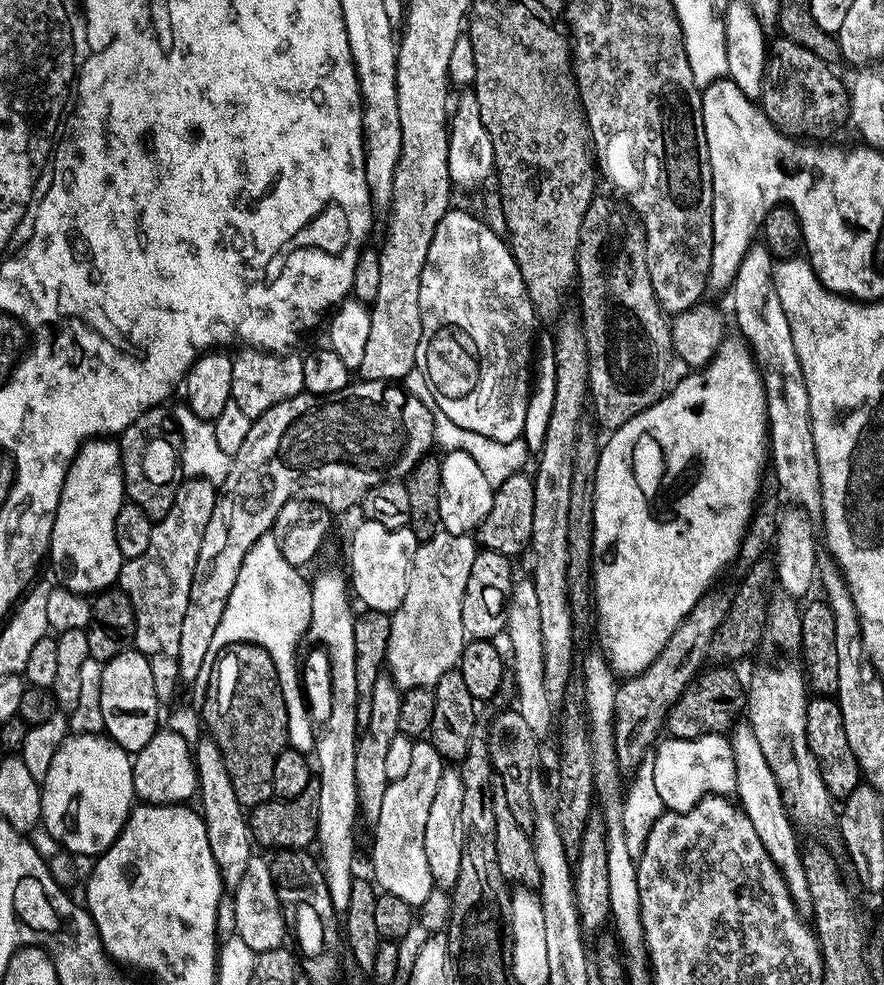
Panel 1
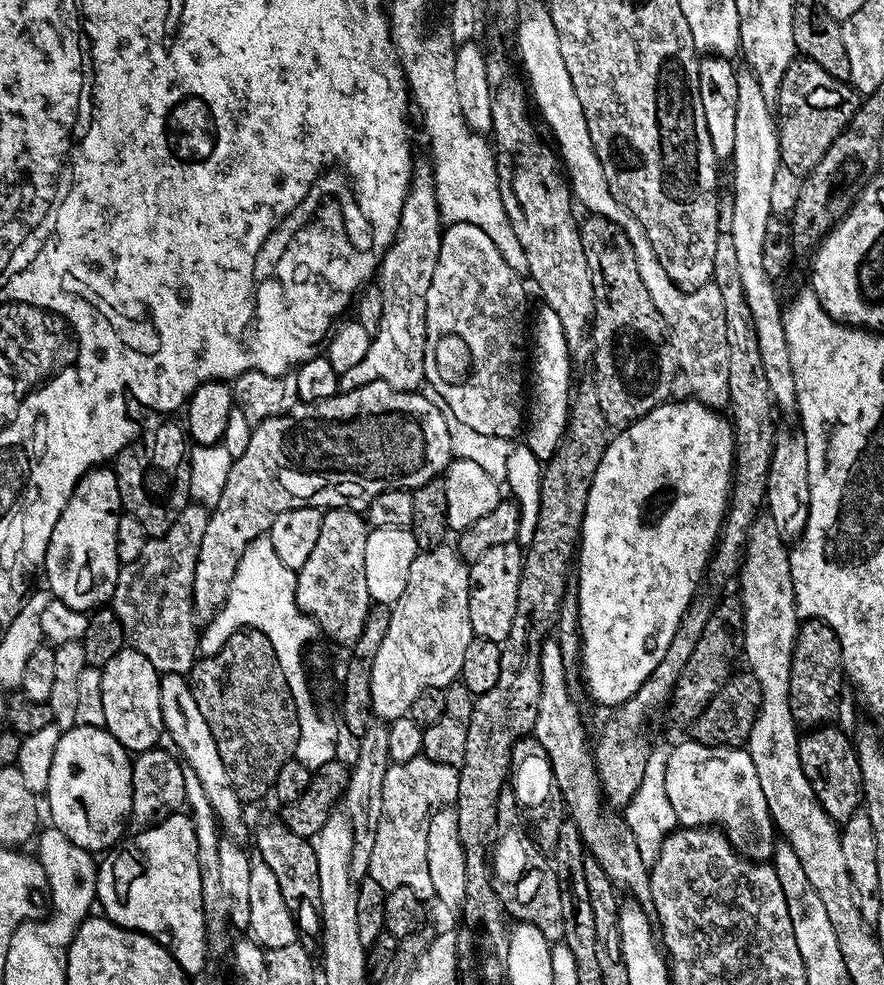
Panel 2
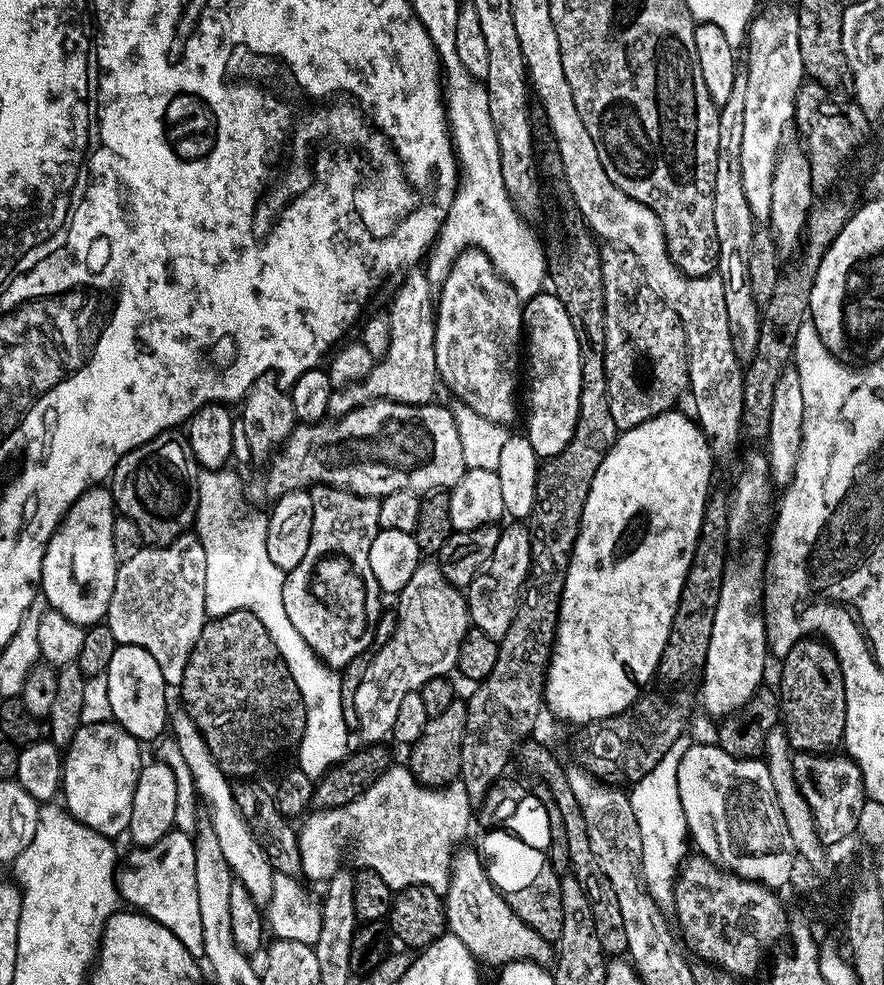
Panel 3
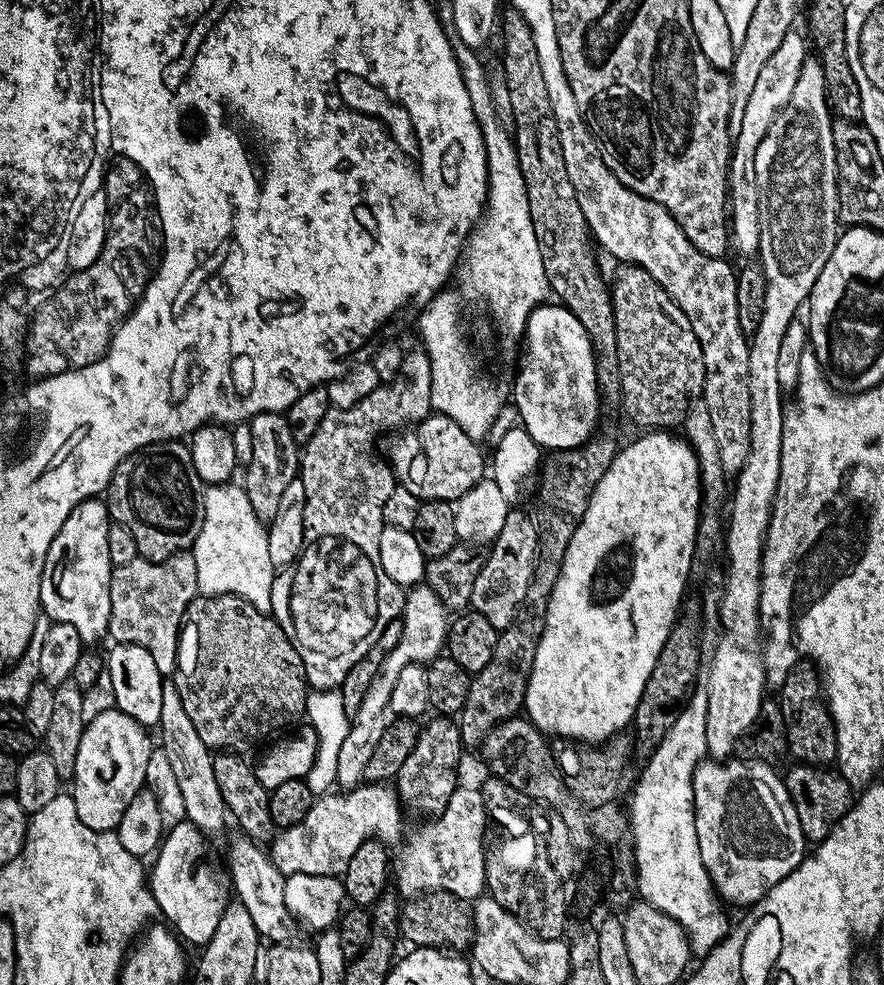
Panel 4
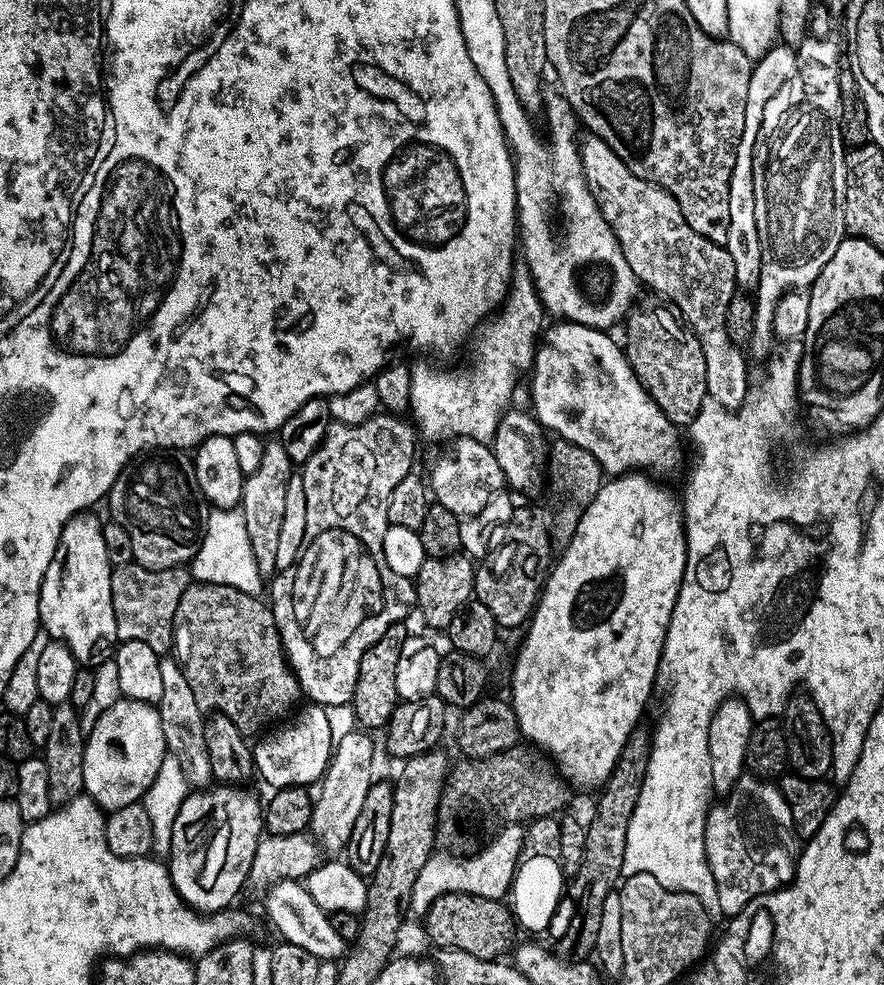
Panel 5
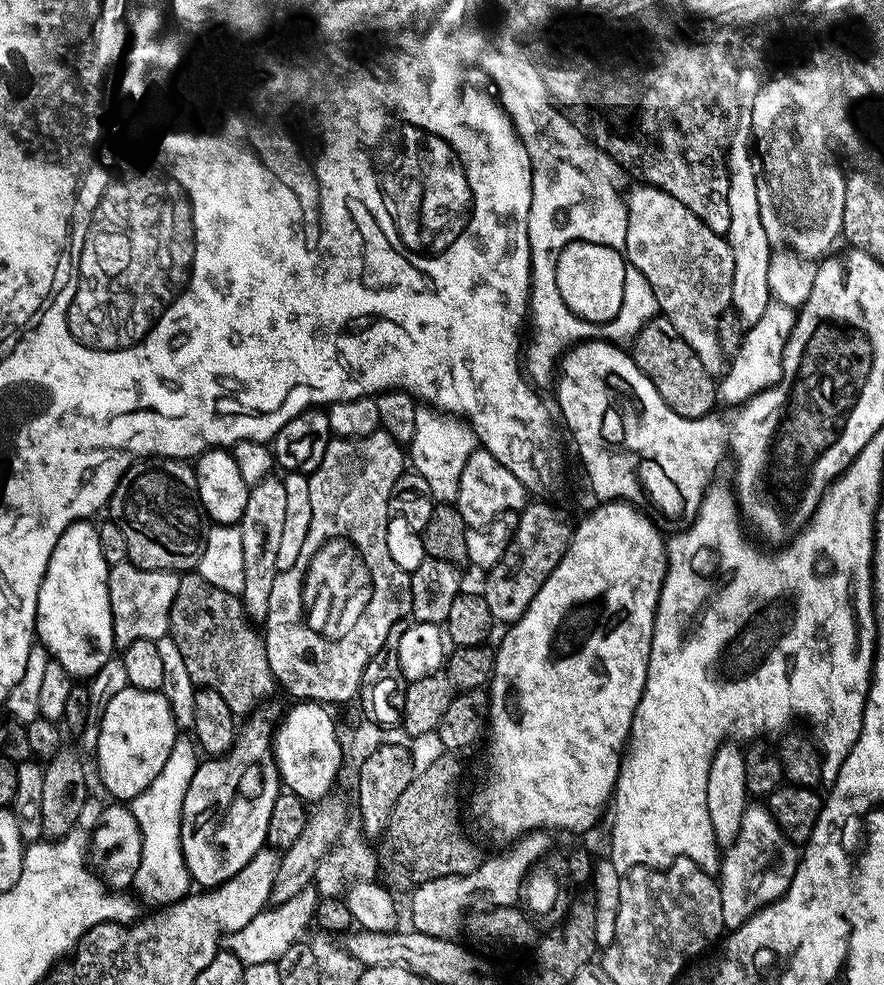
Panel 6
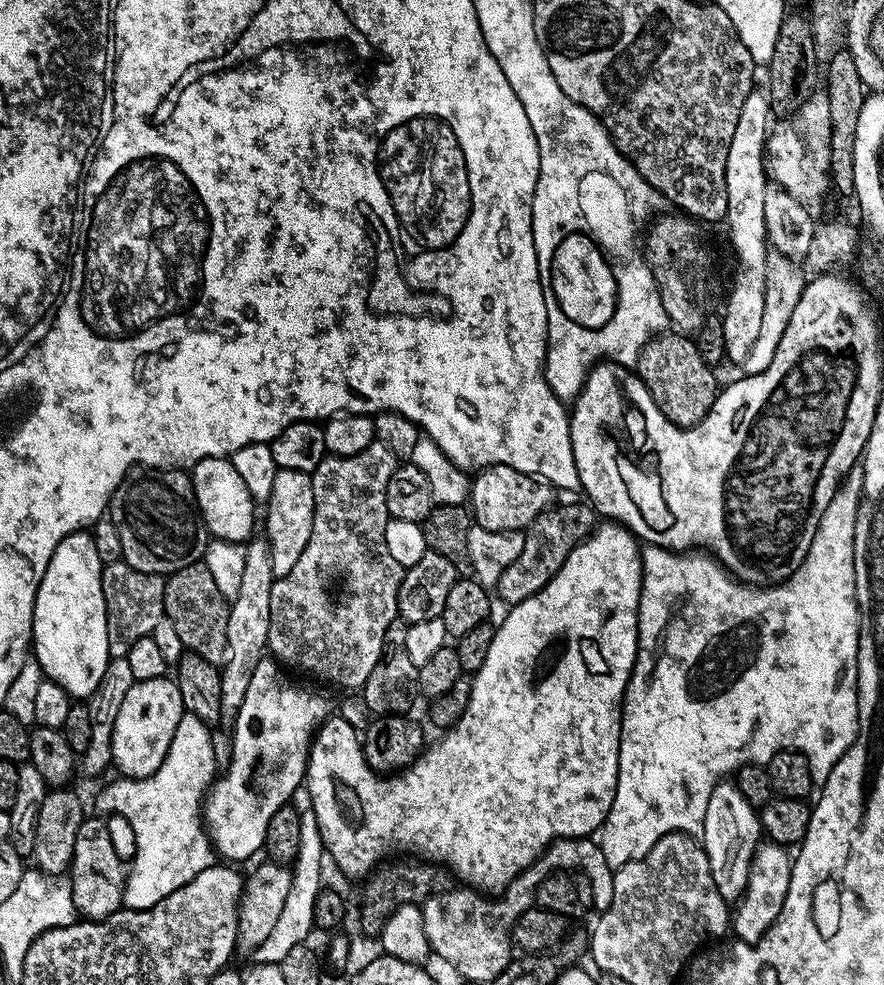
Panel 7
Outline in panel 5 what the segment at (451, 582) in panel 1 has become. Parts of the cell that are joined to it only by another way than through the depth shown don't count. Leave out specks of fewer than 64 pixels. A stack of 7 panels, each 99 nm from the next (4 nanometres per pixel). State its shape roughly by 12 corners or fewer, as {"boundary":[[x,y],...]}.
{"boundary":[[367,731],[335,741],[314,796],[310,835],[347,849],[376,748]]}

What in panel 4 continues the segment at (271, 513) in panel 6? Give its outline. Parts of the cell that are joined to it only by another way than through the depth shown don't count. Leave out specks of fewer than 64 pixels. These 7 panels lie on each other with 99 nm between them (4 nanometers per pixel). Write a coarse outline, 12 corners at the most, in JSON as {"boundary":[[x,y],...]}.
{"boundary":[[285,413],[250,426],[242,487],[258,518],[278,514],[300,452]]}

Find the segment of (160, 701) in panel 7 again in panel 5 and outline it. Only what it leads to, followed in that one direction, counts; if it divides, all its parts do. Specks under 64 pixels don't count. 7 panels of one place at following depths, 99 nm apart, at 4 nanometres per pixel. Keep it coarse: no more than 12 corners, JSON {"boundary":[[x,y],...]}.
{"boundary":[[118,699],[86,733],[84,792],[143,801],[168,751],[157,705]]}

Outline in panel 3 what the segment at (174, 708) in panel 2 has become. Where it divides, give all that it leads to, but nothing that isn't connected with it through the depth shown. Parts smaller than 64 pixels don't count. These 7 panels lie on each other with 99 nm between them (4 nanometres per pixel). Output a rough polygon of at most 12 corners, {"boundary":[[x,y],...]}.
{"boundary":[[183,710],[170,736],[190,766],[235,879],[266,906],[274,870],[235,802],[233,781]]}

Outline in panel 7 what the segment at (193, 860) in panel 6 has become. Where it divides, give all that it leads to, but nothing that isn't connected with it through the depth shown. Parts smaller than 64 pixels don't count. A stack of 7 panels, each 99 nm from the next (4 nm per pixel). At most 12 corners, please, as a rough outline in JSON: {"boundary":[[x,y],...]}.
{"boundary":[[254,666],[202,819],[225,861],[301,791],[328,700]]}

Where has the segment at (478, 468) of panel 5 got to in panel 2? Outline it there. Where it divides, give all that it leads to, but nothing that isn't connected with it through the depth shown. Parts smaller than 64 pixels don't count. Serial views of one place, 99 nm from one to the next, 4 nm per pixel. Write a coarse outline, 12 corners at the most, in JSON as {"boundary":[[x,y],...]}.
{"boundary":[[379,380],[253,427],[192,587],[215,618],[295,508],[364,510],[454,457],[445,409]]}

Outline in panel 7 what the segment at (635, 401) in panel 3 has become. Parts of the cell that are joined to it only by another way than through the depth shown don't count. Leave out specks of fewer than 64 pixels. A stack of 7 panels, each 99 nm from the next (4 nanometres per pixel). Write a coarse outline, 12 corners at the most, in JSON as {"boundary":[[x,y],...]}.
{"boundary":[[668,330],[634,371],[680,428],[702,422],[718,383],[695,339]]}

